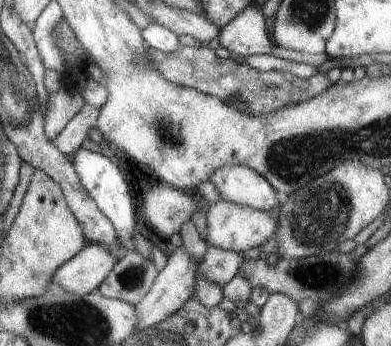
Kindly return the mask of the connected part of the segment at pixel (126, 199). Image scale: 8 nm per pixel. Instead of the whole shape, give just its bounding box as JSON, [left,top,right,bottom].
[71,146,136,251]

